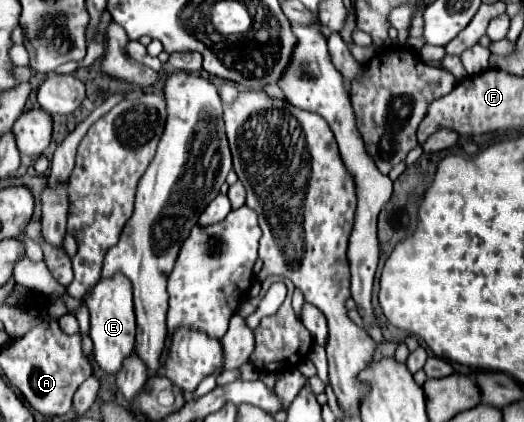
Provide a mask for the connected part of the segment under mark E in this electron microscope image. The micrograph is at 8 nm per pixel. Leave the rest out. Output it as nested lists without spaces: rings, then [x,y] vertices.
[[[121,276],[99,280],[87,296],[87,306],[91,314],[89,336],[93,340],[93,362],[109,376],[117,376],[123,368],[123,360],[133,354],[135,344],[135,312],[131,304],[131,284],[127,284],[127,280],[123,280]]]

